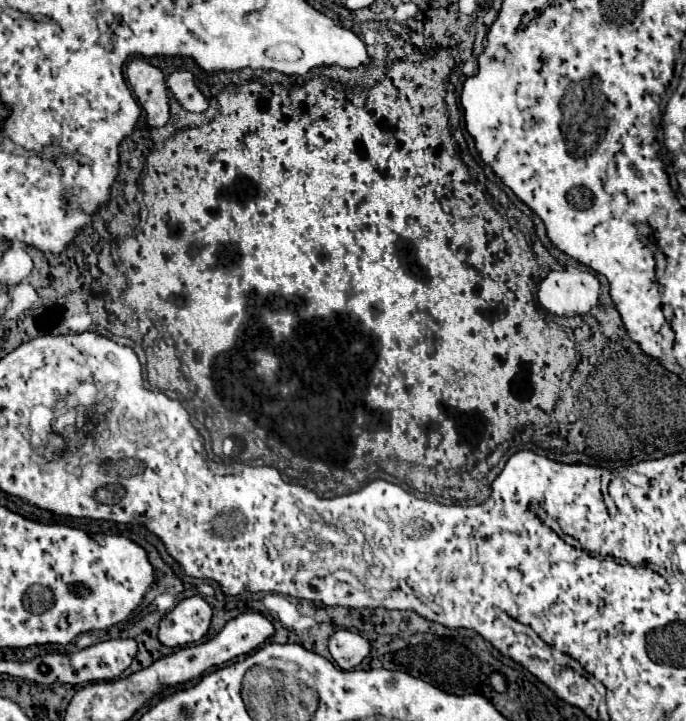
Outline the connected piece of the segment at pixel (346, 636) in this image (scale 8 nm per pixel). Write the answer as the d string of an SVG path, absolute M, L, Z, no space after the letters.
M337 630L329 638L329 652L343 670L353 670L363 658L369 656L369 650L369 642L363 636L349 630Z

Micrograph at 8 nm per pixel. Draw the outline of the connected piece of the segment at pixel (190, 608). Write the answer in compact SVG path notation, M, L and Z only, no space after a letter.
M201 596L181 600L159 622L159 642L169 648L187 646L207 634L211 622L211 606Z

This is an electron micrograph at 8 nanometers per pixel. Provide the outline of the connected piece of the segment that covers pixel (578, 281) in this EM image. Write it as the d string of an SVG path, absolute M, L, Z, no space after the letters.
M581 268L553 270L541 282L537 300L551 316L585 316L599 300L599 280Z

